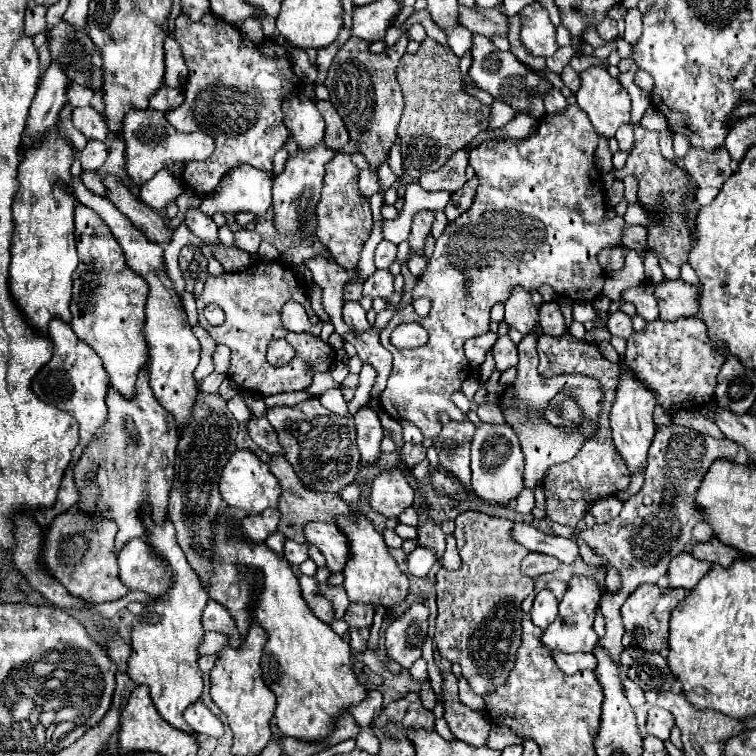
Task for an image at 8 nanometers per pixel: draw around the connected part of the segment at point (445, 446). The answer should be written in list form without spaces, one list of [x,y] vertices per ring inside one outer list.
[[[452,420],[448,426],[442,428],[440,436],[434,440],[440,466],[452,472],[466,488],[470,488],[470,440],[474,430],[476,428],[470,420]]]

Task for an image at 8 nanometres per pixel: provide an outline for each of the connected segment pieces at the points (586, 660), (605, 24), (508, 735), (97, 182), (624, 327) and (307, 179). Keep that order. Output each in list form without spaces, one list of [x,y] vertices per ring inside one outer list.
[[[554,650],[552,658],[554,658],[554,662],[558,664],[558,668],[564,674],[576,674],[576,672],[582,672],[582,670],[594,670],[594,666],[596,666],[594,654],[566,654],[566,652]]]
[[[604,18],[600,24],[598,24],[598,34],[600,38],[606,42],[606,40],[614,40],[618,36],[618,30],[616,30],[616,20],[612,18]]]
[[[494,726],[490,736],[488,736],[488,742],[486,746],[488,748],[494,748],[494,750],[502,750],[502,746],[506,744],[518,744],[518,738],[514,736],[514,732],[506,726]]]
[[[82,171],[80,174],[81,180],[84,185],[100,196],[107,197],[107,192],[105,186],[102,184],[101,180],[94,171]]]
[[[612,312],[610,318],[608,318],[608,330],[614,334],[614,336],[620,336],[620,338],[628,338],[632,334],[632,320],[630,316],[626,316],[624,312]]]
[[[324,142],[314,146],[314,150],[298,150],[294,156],[290,154],[282,174],[274,178],[272,186],[272,208],[276,214],[276,228],[280,232],[300,232],[300,228],[314,232],[316,220],[314,220],[314,210],[320,200],[320,190],[322,190],[322,178],[324,178],[324,166],[330,158],[334,158],[334,150],[326,148]]]

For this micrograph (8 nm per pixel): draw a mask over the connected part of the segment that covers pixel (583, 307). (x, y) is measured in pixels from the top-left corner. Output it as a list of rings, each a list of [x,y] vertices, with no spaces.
[[[576,302],[574,304],[574,320],[586,324],[586,322],[592,322],[596,316],[598,316],[598,312],[592,308],[590,302]]]

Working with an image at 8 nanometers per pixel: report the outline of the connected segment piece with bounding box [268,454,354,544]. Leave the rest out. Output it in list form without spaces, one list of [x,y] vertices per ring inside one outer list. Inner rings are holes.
[[[272,454],[268,466],[270,466],[272,474],[278,478],[280,488],[282,488],[280,502],[278,502],[278,508],[280,508],[280,512],[282,512],[278,532],[282,532],[286,538],[290,538],[290,540],[294,540],[294,542],[300,542],[300,544],[306,544],[306,538],[304,538],[304,534],[302,534],[302,528],[304,528],[306,522],[318,520],[318,522],[330,522],[330,524],[334,524],[334,518],[336,518],[338,514],[344,514],[344,516],[354,514],[352,504],[344,502],[338,494],[330,494],[330,492],[328,492],[328,494],[320,494],[320,492],[306,490],[306,488],[298,482],[298,476],[294,474],[292,466],[284,460],[284,456]]]

